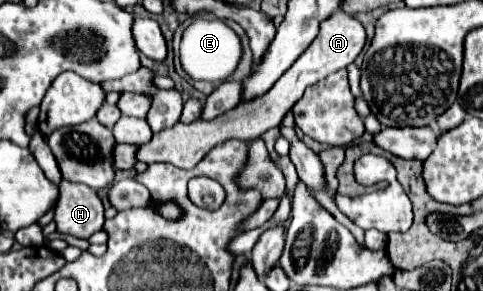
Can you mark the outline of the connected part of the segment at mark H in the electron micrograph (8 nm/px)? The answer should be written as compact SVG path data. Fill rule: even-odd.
M61 179L53 221L59 233L87 239L99 231L105 221L103 203L91 187Z

